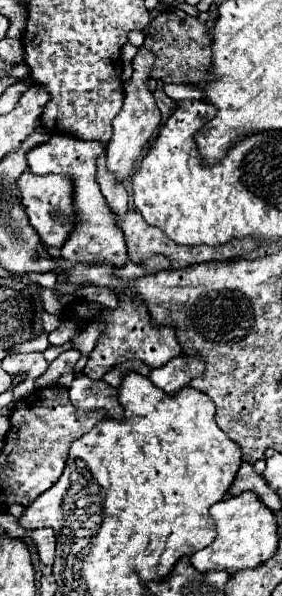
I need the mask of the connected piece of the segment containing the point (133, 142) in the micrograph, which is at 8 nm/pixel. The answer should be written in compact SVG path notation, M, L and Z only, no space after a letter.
M138 47L138 53L136 53L136 57L132 61L132 67L134 67L134 75L124 85L124 105L122 105L122 111L112 121L114 135L108 141L108 145L106 145L106 169L114 175L116 183L122 183L122 181L132 177L134 165L142 157L142 149L148 145L150 137L154 135L154 131L156 131L156 127L160 123L160 109L158 109L156 101L154 101L152 91L148 89L150 71L154 67L154 53L148 51L146 47Z

